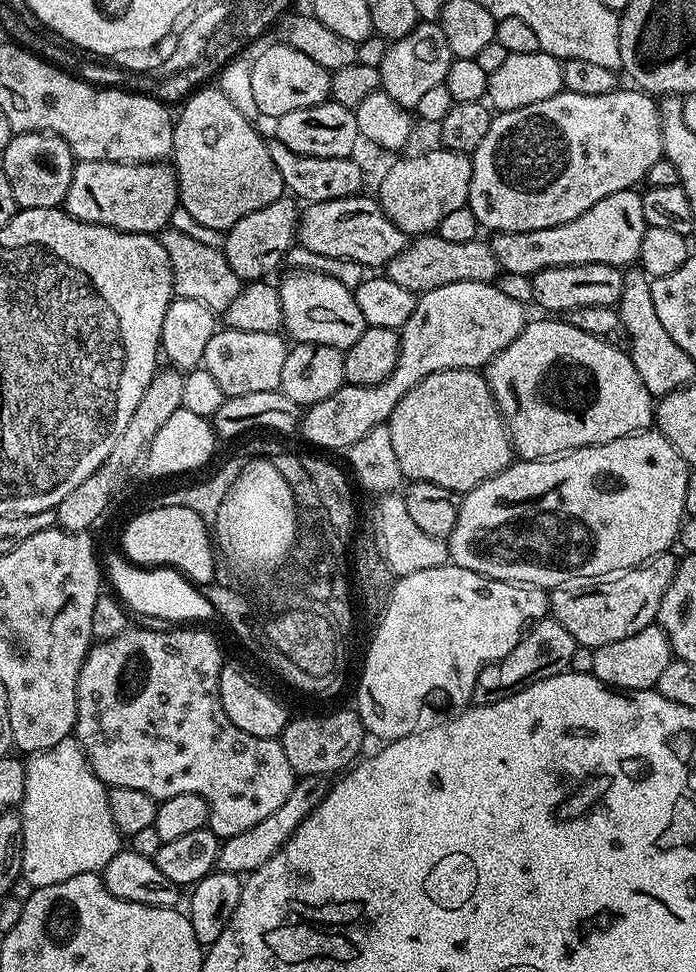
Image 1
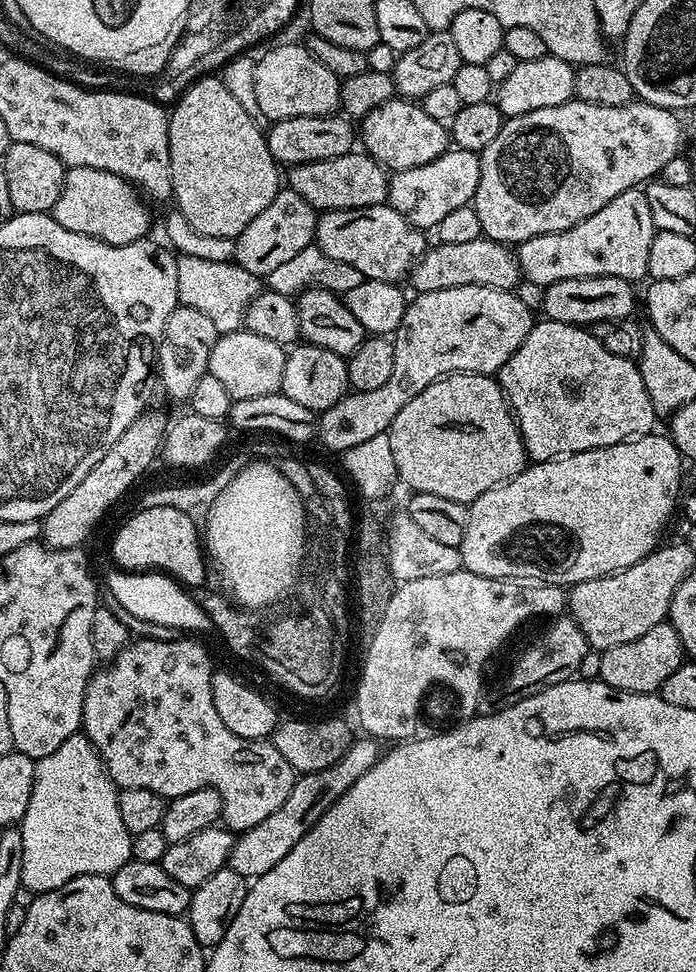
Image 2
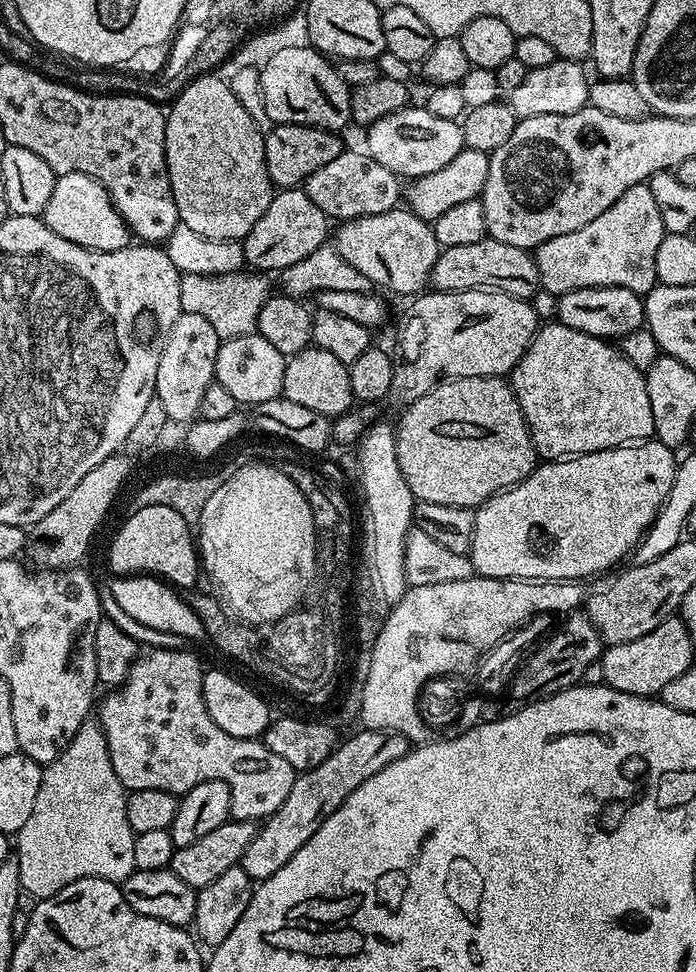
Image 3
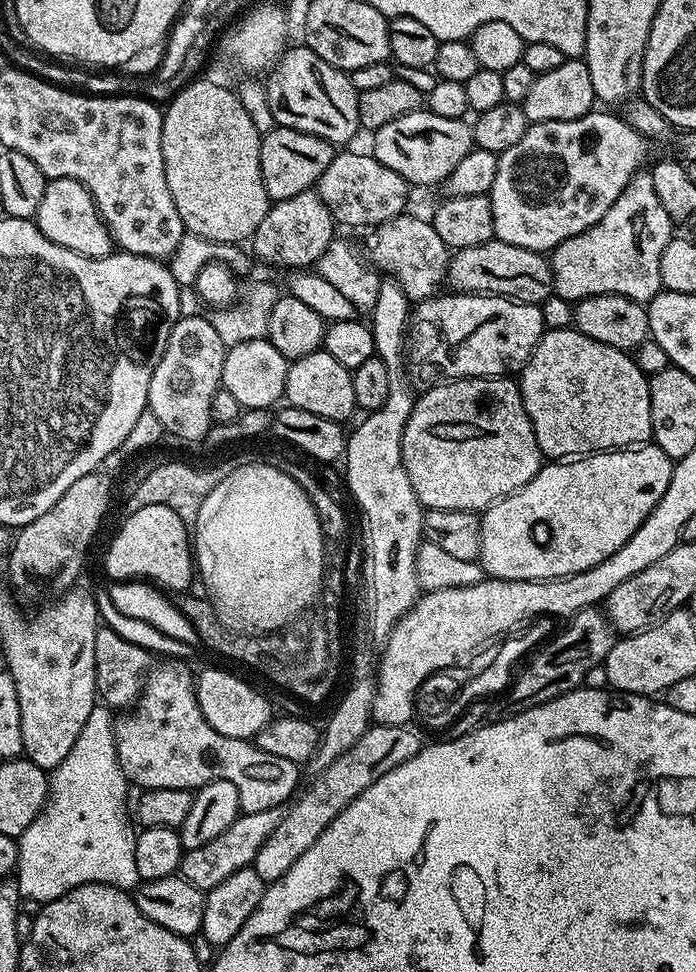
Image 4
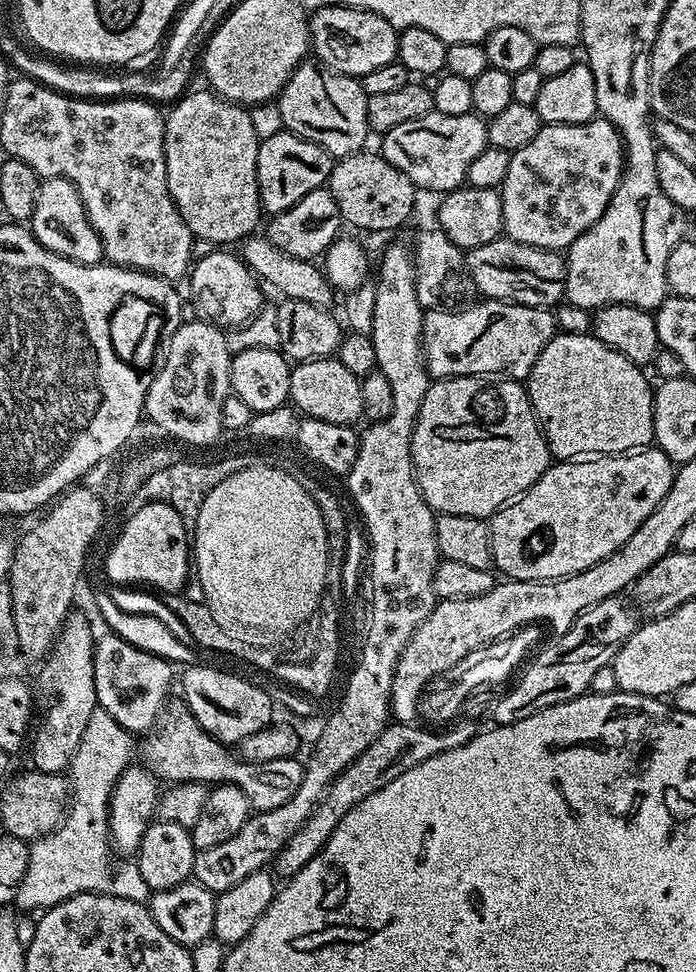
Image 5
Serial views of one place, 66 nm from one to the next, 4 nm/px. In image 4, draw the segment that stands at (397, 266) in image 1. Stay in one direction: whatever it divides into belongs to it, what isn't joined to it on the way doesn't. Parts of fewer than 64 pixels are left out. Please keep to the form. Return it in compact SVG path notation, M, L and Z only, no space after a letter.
M493 238L482 242L482 246L455 249L448 261L446 284L460 294L504 296L520 304L541 305L547 296L553 295L552 265L543 252L522 250L522 246L510 246L510 242Z

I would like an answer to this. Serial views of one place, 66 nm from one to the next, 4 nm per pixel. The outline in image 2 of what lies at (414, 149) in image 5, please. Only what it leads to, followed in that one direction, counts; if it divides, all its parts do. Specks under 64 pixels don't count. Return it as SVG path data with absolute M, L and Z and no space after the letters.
M393 98L374 106L370 114L358 124L358 140L363 151L384 165L385 169L401 172L414 166L422 166L450 147L450 132L445 125L434 122L419 103L408 98Z

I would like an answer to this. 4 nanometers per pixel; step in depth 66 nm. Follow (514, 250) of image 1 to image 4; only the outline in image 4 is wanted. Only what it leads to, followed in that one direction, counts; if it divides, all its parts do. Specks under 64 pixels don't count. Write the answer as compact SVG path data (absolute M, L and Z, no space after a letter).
M641 170L618 194L618 202L594 222L582 234L566 238L550 253L552 265L552 291L557 296L570 301L585 300L591 296L625 296L647 305L662 290L662 250L674 239L674 221L666 214L662 202L658 202L658 193L654 191L654 182L647 171Z

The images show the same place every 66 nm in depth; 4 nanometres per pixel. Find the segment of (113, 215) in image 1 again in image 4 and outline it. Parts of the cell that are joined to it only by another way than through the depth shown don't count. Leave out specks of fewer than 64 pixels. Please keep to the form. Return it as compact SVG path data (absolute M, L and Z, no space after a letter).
M49 180L46 194L42 194L42 203L38 205L34 219L38 230L42 230L42 234L46 234L50 242L58 242L58 246L66 246L66 250L74 250L90 258L102 258L114 250L108 225L100 217L92 196L84 189L82 182L77 180Z

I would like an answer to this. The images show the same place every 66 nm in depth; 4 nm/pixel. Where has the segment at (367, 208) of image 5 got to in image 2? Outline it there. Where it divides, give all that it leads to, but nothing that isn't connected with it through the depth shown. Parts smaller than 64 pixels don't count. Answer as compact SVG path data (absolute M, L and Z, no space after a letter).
M353 150L338 158L294 164L286 172L287 187L292 188L294 194L302 194L302 198L306 198L306 202L310 202L317 213L383 204L388 198L389 179L384 165L363 150Z

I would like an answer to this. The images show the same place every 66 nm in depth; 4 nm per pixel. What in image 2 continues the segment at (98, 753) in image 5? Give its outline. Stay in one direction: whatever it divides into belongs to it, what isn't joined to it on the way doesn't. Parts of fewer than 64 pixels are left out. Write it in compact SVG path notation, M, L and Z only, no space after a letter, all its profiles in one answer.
M78 731L54 754L36 761L34 770L34 790L30 794L30 806L18 827L22 834L22 885L29 893L39 894L58 890L79 876L111 877L126 862L132 859L132 835L122 822L122 810L118 810L120 793L109 776L96 747L90 738Z

